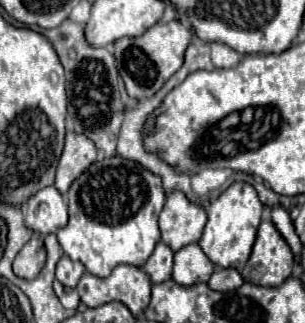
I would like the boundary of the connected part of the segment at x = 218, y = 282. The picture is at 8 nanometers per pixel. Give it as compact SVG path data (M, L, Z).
M225 268L225 270L213 272L207 284L209 284L211 290L217 290L217 292L231 292L231 290L237 290L237 288L243 284L243 278L241 278L241 274L239 274L237 270Z

